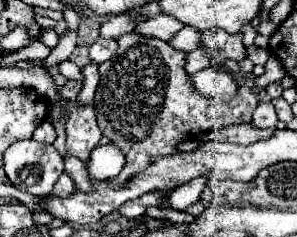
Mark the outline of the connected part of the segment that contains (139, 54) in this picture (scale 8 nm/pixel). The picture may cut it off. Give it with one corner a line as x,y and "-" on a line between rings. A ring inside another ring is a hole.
135,31
121,35
117,55
109,63
99,65
99,85
95,91
93,107
101,133
123,151
125,165
121,173
107,179
111,187
121,187
129,179
145,171
149,163
165,155
175,155
177,145
183,141
197,141
209,131
217,131
229,125
251,123
257,107
257,95
251,87
239,85
237,95
229,103
219,103
199,95
189,75
185,73
185,51
171,47
163,39
145,37

